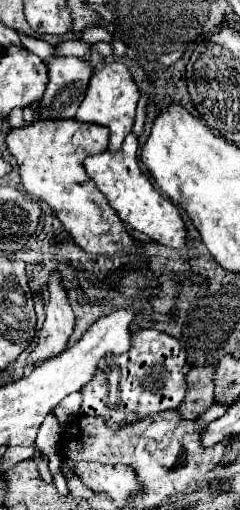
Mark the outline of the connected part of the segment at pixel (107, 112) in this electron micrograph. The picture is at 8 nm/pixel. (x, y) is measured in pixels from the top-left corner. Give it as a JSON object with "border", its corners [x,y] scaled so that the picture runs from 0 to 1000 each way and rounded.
{"border":[[[467,122],[442,125],[433,133],[400,137],[383,145],[383,157],[367,165],[358,188],[325,212],[317,235],[333,239],[375,239],[375,243],[417,243],[442,247],[458,255],[458,278],[450,278],[450,294],[483,298],[500,294],[517,271],[542,263],[550,243],[558,243],[558,220],[567,220],[567,204],[575,204],[583,180],[533,141],[533,133],[508,122]]]}

